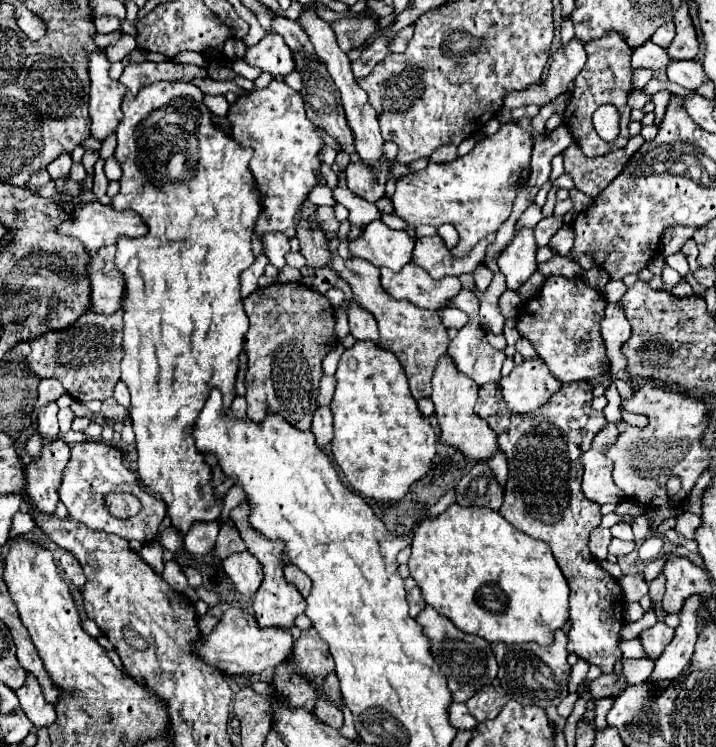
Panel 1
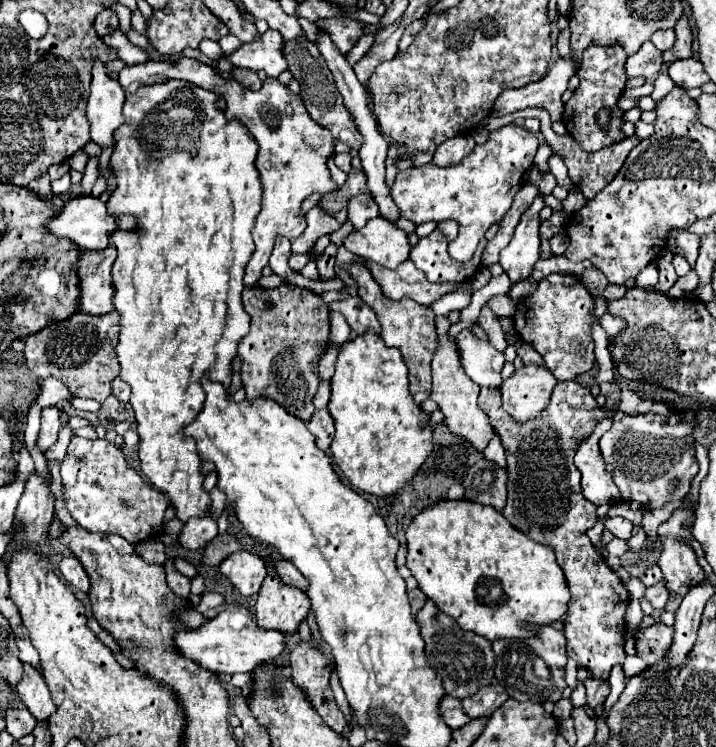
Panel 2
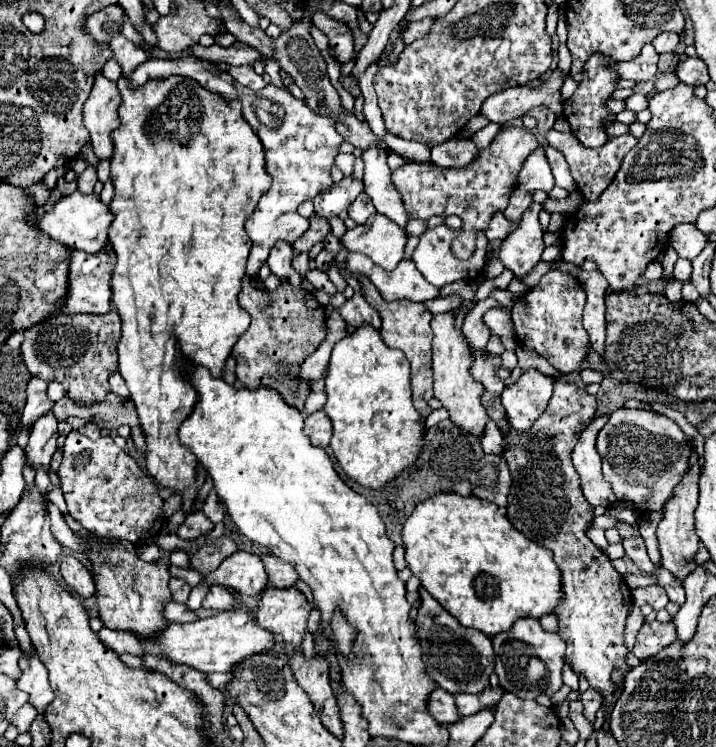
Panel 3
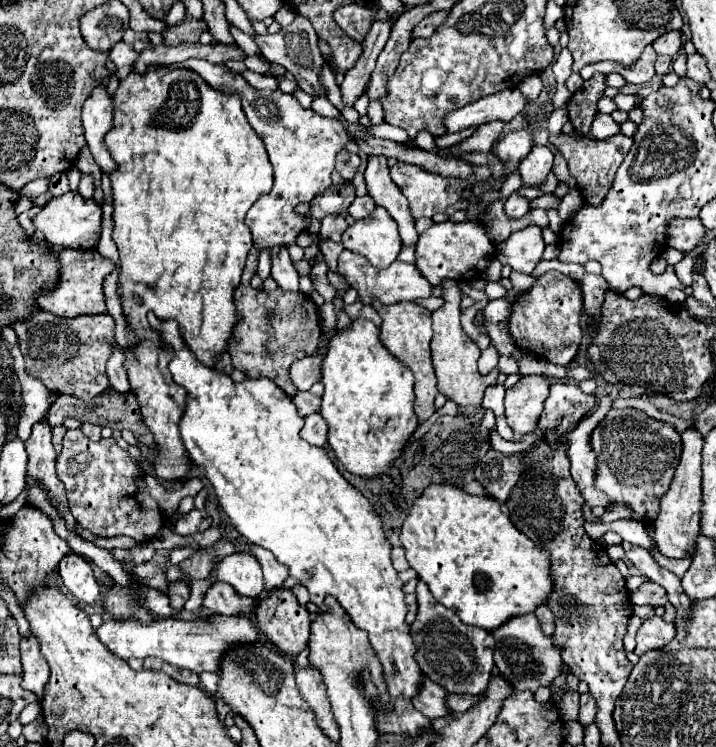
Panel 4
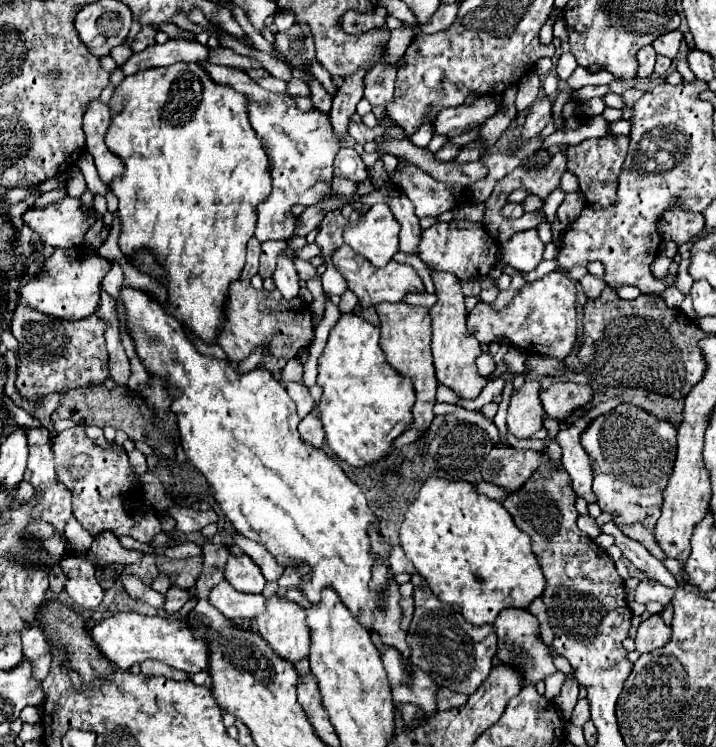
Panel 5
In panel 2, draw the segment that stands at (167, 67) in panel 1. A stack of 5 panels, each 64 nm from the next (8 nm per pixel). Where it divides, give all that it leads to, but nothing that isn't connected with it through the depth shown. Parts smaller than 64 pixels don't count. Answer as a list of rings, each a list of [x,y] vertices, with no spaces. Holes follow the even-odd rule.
[[[178,58],[178,60],[148,60],[144,64],[136,64],[124,68],[118,76],[118,82],[126,92],[136,92],[140,86],[154,84],[158,80],[180,78],[194,82],[226,100],[226,116],[238,118],[244,126],[248,126],[250,134],[260,144],[256,166],[262,174],[264,194],[262,194],[262,210],[256,216],[256,224],[252,228],[252,236],[256,242],[256,250],[248,260],[244,282],[254,286],[262,276],[262,268],[268,264],[272,252],[272,240],[276,236],[286,236],[288,240],[298,238],[306,230],[306,218],[300,214],[300,204],[310,194],[329,193],[336,190],[336,182],[332,180],[330,170],[326,166],[328,158],[334,154],[334,136],[328,128],[316,124],[308,116],[304,102],[298,94],[292,94],[288,86],[280,84],[274,78],[268,78],[258,92],[240,86],[232,78],[222,78],[208,64],[194,58]]]

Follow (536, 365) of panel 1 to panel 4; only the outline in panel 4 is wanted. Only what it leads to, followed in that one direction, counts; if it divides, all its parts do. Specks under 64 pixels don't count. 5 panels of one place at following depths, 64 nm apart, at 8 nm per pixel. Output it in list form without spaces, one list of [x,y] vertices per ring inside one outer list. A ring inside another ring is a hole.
[[[524,376],[506,390],[506,420],[516,436],[524,436],[538,426],[550,384],[544,376]]]

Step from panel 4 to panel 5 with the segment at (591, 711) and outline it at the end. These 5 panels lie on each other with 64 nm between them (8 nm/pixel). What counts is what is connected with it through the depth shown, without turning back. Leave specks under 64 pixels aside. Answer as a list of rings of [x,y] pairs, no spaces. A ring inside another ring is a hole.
[[[578,700],[578,704],[576,704],[576,708],[574,708],[574,712],[572,712],[572,716],[570,716],[570,724],[574,724],[574,726],[582,726],[584,722],[588,722],[588,718],[590,718],[590,708],[588,708],[588,702],[586,700]]]

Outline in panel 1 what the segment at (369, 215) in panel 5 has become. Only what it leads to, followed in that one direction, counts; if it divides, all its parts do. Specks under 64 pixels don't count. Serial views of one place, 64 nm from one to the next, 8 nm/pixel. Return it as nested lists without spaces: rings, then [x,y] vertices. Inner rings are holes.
[[[374,220],[358,238],[348,242],[348,248],[356,258],[364,258],[374,266],[386,266],[398,272],[412,260],[414,240],[406,230],[392,230],[382,220]]]

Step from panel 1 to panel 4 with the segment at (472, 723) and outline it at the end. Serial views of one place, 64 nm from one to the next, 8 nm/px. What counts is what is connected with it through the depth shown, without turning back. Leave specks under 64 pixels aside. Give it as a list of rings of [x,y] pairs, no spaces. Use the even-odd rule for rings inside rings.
[[[424,676],[418,694],[412,698],[412,704],[424,716],[428,716],[428,718],[440,718],[440,716],[446,716],[448,714],[446,704],[444,704],[446,694],[448,692],[444,688],[440,688],[436,682],[432,682],[432,680],[428,680]]]

